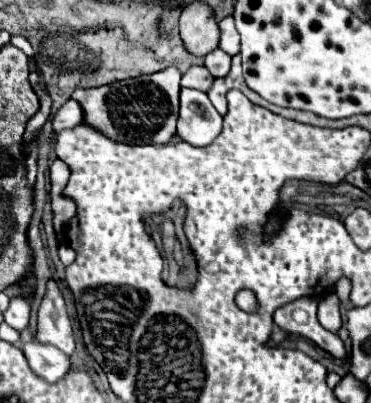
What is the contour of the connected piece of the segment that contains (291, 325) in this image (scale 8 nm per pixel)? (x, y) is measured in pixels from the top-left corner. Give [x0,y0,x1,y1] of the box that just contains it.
[272,298,346,360]

